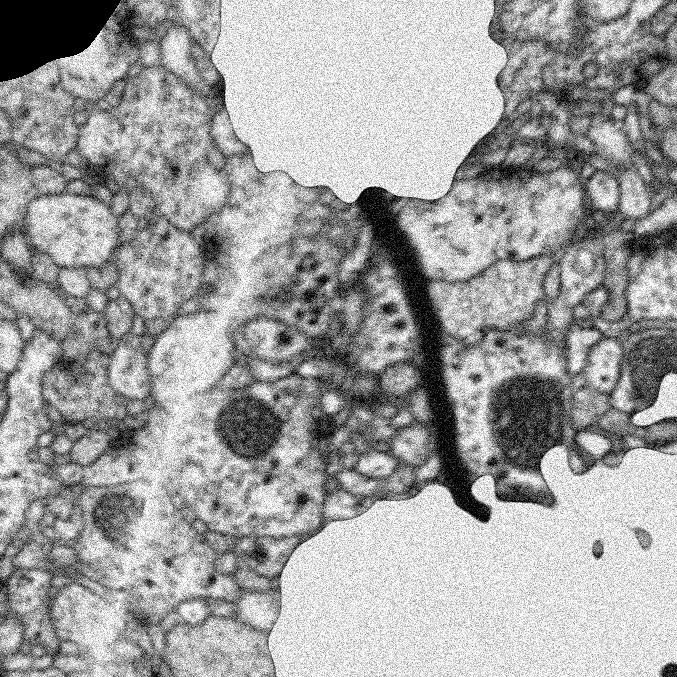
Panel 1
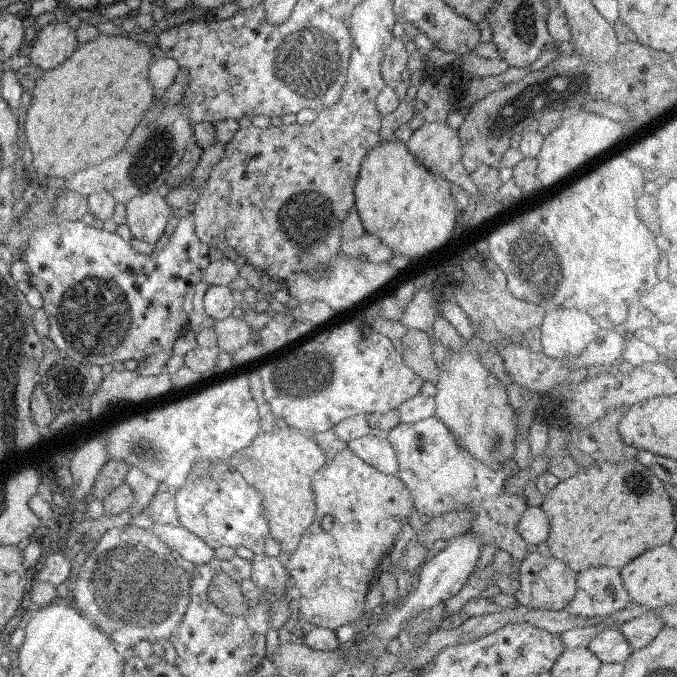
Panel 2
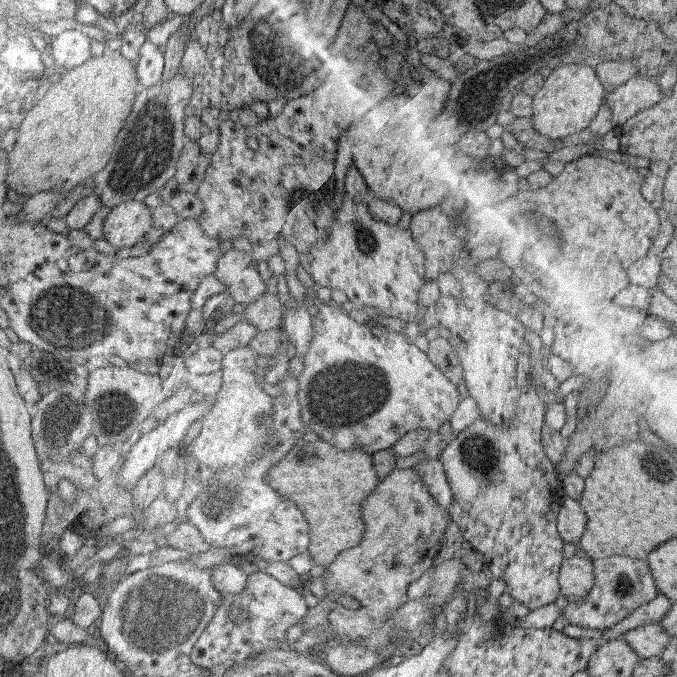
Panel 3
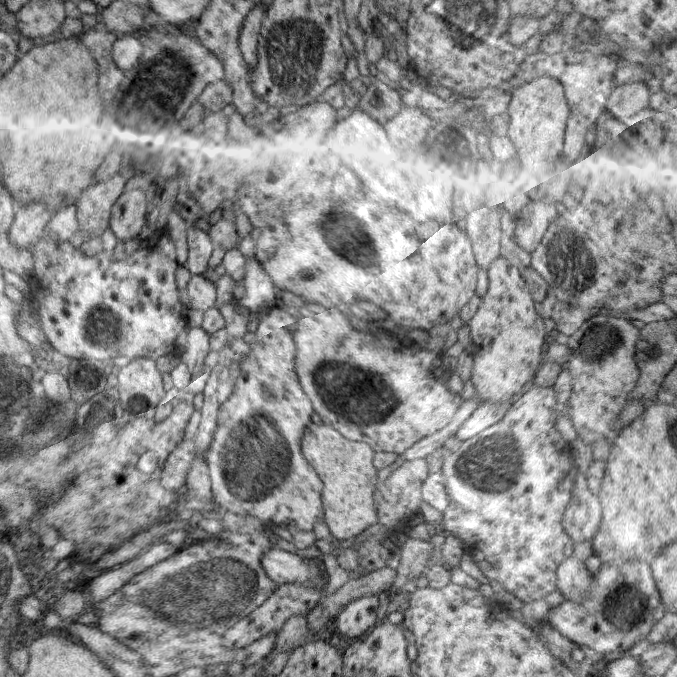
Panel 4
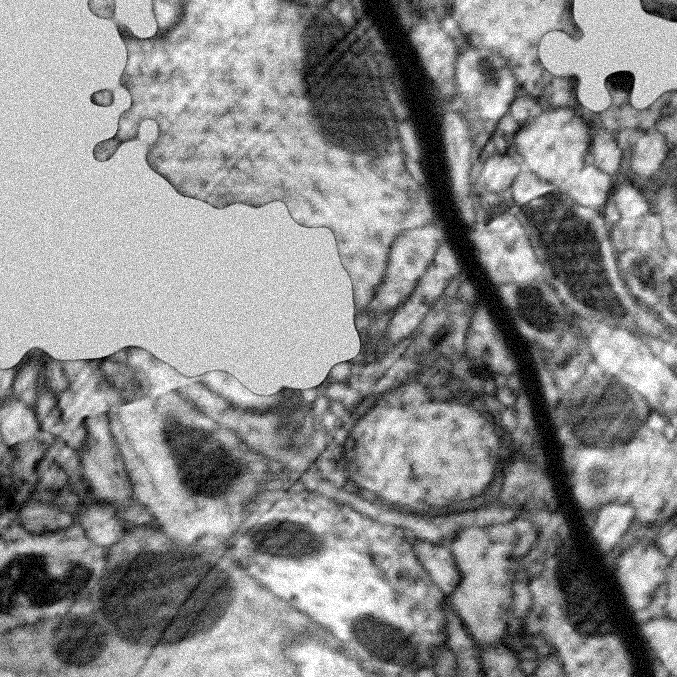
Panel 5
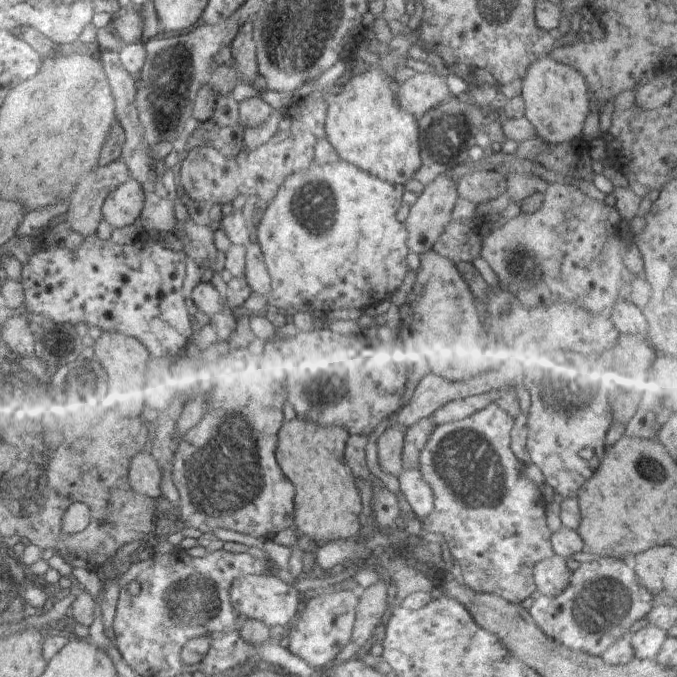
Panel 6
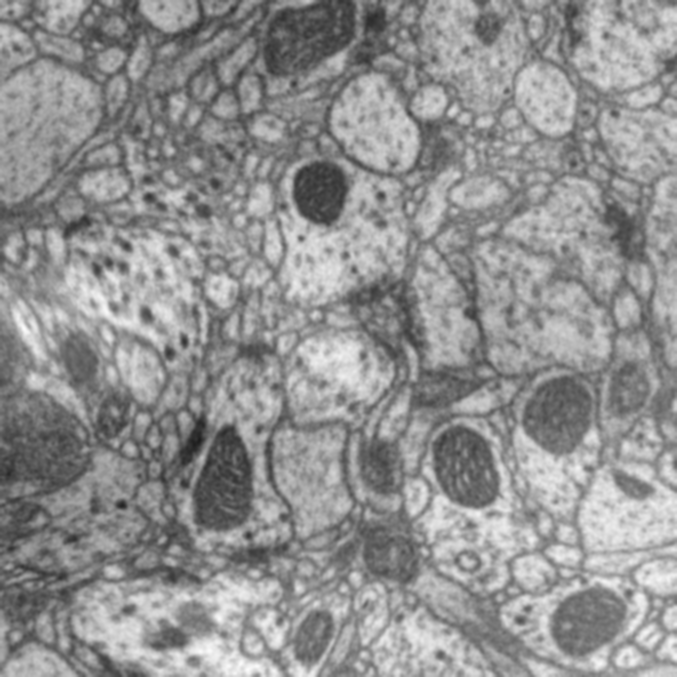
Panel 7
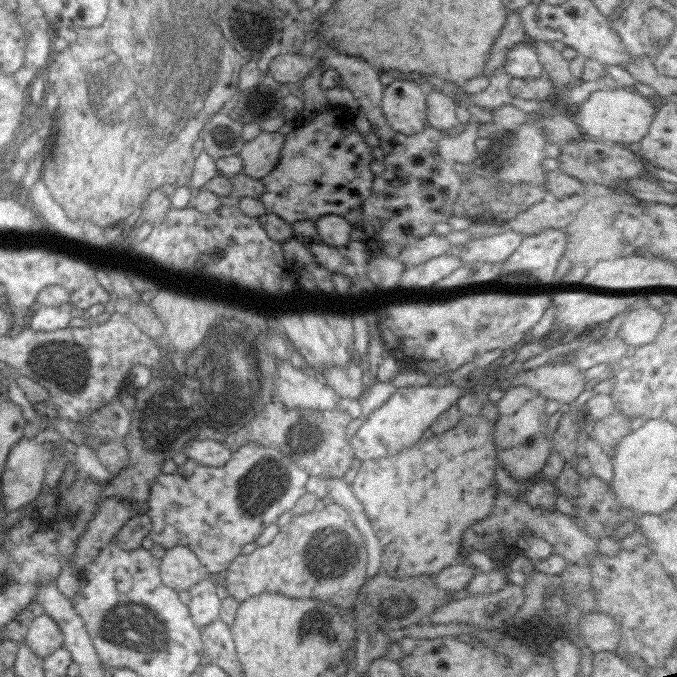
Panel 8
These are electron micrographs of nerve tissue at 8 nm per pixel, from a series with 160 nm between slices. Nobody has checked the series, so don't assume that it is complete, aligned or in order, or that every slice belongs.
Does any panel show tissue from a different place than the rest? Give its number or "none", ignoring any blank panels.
5

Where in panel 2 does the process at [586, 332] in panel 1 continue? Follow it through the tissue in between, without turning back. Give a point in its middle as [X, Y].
[227, 514]

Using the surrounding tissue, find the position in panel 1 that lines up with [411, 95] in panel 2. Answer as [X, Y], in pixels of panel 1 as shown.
[97, 419]

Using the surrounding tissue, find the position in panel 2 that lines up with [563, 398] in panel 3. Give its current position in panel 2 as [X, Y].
[544, 402]

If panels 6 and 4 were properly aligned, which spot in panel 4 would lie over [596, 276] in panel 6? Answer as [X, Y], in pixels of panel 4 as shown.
[632, 263]

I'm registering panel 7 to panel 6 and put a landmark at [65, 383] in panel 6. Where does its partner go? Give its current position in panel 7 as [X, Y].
[99, 419]

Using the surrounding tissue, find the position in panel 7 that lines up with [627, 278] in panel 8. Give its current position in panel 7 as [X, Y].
[348, 91]

